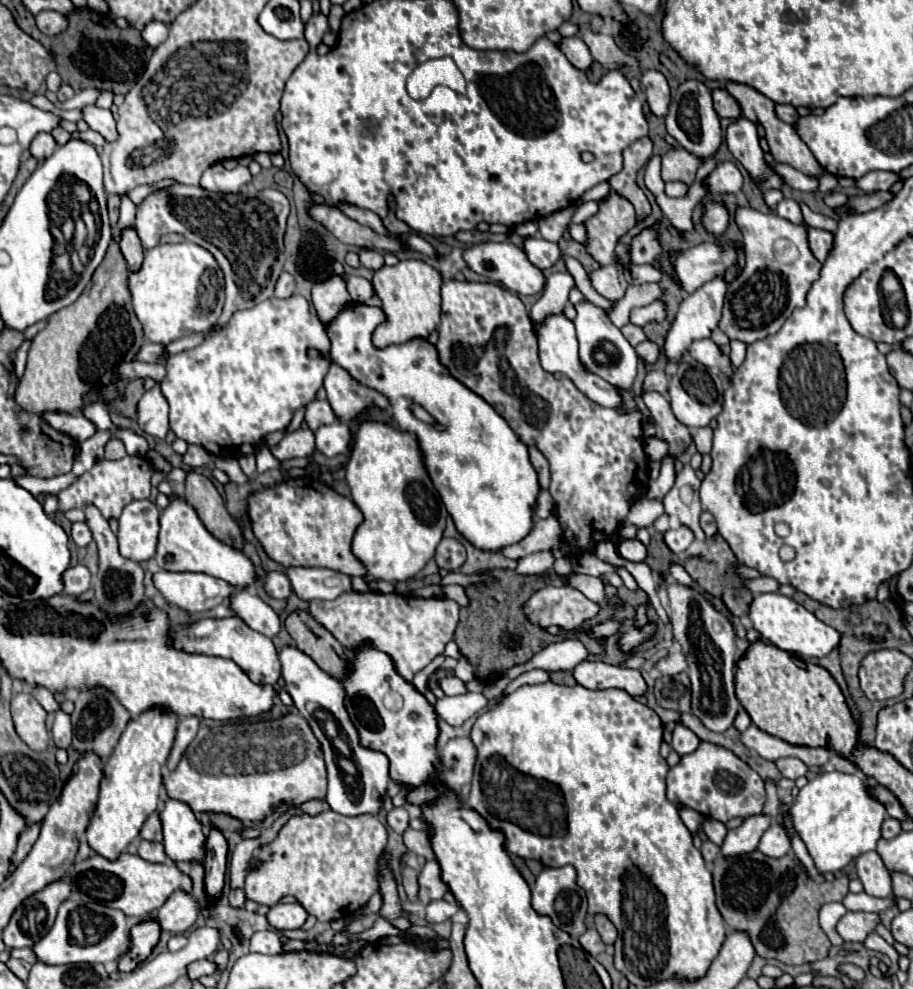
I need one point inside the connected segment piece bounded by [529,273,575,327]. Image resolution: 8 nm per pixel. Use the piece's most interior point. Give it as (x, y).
(559, 285)

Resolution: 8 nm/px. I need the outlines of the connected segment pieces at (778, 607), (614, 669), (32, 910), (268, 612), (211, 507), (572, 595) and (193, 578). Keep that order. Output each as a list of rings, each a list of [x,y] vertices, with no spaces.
[[[763,593],[753,599],[753,607],[749,609],[749,617],[753,621],[753,627],[759,631],[759,635],[767,641],[771,641],[775,647],[783,651],[797,653],[799,657],[815,657],[821,659],[825,657],[831,649],[839,645],[841,635],[819,621],[811,611],[807,611],[803,605],[793,601],[791,597],[785,597],[781,593]]]
[[[581,661],[573,669],[575,681],[587,689],[623,689],[633,697],[641,697],[647,691],[647,683],[637,669],[621,665],[609,665],[601,661]]]
[[[61,879],[51,883],[37,895],[25,899],[3,929],[3,941],[9,949],[31,947],[49,933],[55,923],[57,907],[71,895],[71,883]]]
[[[247,589],[245,591],[235,591],[229,599],[229,607],[251,629],[255,629],[255,631],[259,631],[267,637],[275,637],[281,629],[277,613],[265,601],[261,601],[255,593],[251,593]]]
[[[189,473],[183,495],[185,495],[185,499],[189,499],[189,503],[193,503],[199,519],[203,521],[203,525],[215,539],[227,543],[229,547],[233,547],[237,551],[243,551],[241,527],[227,513],[225,503],[221,499],[221,495],[217,493],[217,489],[213,487],[211,479]]]
[[[567,585],[545,587],[529,597],[529,601],[523,605],[523,613],[539,627],[561,625],[575,629],[599,613],[599,603],[589,601],[581,591]]]
[[[157,571],[153,575],[153,585],[167,605],[179,607],[191,615],[221,605],[223,599],[235,591],[235,587],[223,579],[191,571]]]

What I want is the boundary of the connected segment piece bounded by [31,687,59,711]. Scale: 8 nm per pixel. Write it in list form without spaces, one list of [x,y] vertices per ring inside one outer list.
[[[33,687],[31,693],[33,693],[33,697],[35,697],[45,709],[49,709],[49,711],[51,711],[51,709],[59,709],[59,705],[57,705],[57,701],[53,699],[53,693],[51,693],[51,691],[45,691],[43,687]]]

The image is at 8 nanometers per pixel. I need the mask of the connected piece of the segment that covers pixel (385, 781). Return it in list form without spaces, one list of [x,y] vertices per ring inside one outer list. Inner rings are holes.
[[[285,645],[279,651],[279,661],[283,665],[283,681],[285,689],[293,697],[295,707],[299,713],[309,721],[313,733],[317,735],[321,749],[325,753],[325,765],[329,773],[329,789],[327,789],[327,803],[333,811],[341,815],[361,815],[377,811],[383,805],[383,795],[389,785],[389,759],[379,751],[369,751],[361,747],[357,739],[357,731],[353,731],[353,723],[349,723],[349,715],[345,711],[345,691],[341,683],[325,673],[309,655],[305,655],[295,645]],[[315,703],[311,711],[307,705]]]

